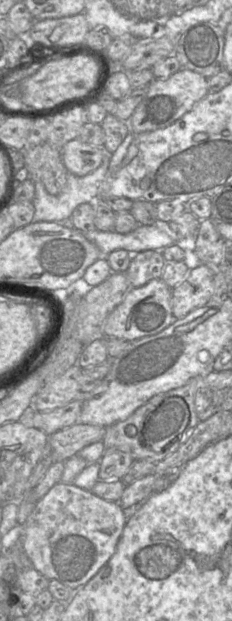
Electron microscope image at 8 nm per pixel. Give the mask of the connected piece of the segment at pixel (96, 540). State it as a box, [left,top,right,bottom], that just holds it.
[22,483,127,587]

